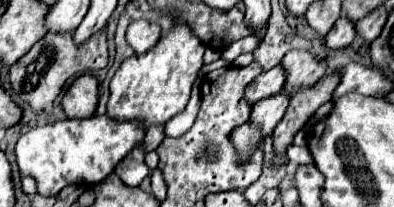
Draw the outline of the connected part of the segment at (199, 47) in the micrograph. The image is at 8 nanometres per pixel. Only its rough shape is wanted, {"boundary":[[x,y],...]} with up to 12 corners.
{"boundary":[[174,19],[122,61],[108,115],[146,127],[184,111],[204,45]]}

